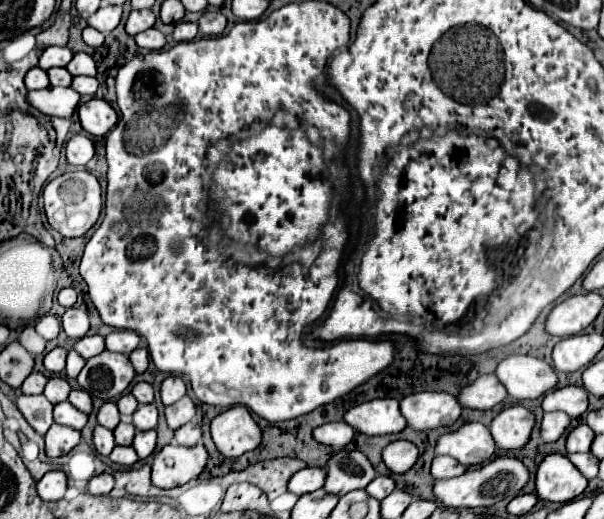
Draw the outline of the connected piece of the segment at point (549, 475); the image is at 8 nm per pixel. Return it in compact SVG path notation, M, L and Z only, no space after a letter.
M559 453L547 455L537 469L537 497L551 503L567 503L587 489L587 479Z

